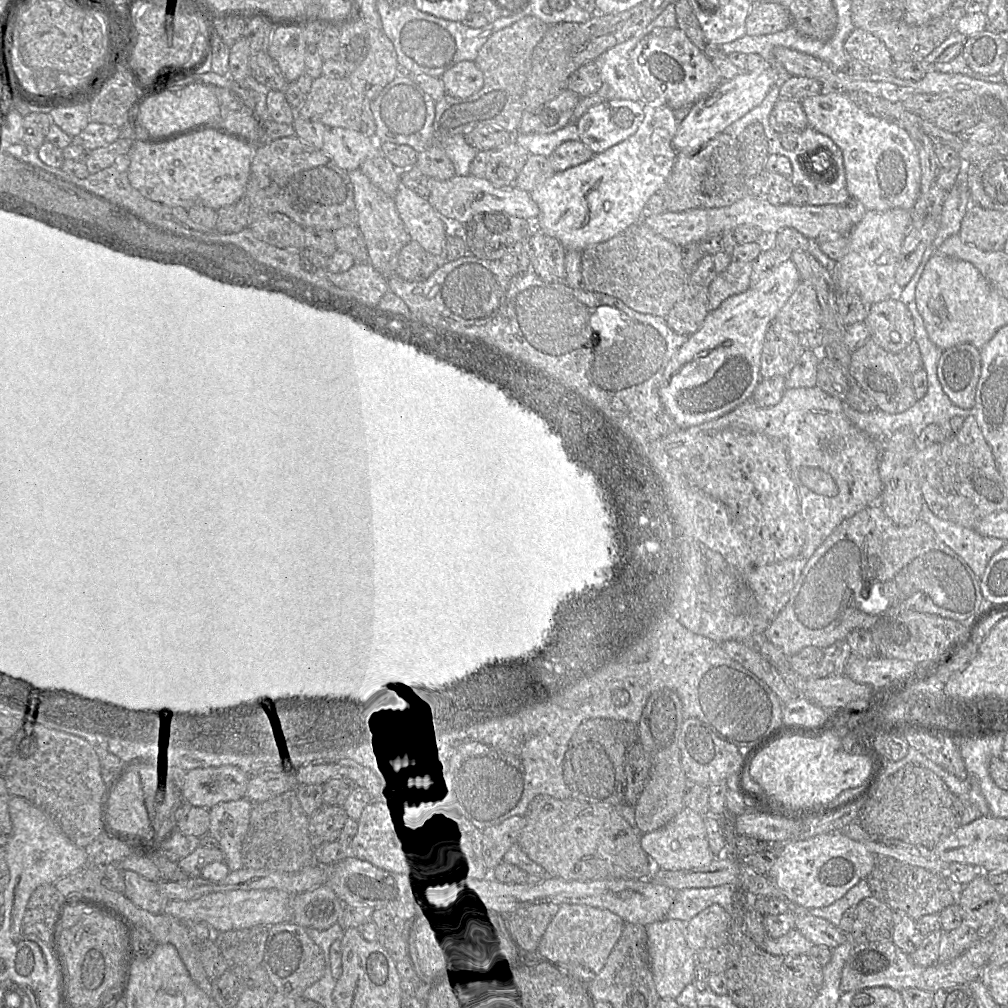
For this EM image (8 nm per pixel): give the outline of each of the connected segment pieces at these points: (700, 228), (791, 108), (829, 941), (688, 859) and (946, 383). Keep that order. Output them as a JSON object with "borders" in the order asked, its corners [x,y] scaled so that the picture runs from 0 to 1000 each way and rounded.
{"borders":[[[[740,192],[726,203],[713,206],[689,206],[675,210],[660,209],[656,212],[640,215],[637,218],[649,230],[662,238],[678,244],[686,240],[693,240],[706,232],[716,232],[719,228],[727,228],[731,224],[742,222],[756,228],[759,234],[767,234],[778,226],[789,226],[807,240],[813,240],[823,235],[841,233],[846,222],[836,212],[832,203],[766,203],[760,198]]],[[[774,97],[763,114],[764,125],[772,132],[797,130],[803,126],[794,100]]],[[[790,907],[789,921],[807,938],[820,938],[823,941],[842,933],[840,928],[822,914],[803,907]]],[[[679,802],[657,821],[636,827],[635,836],[650,861],[657,863],[671,864],[697,860],[709,852],[703,841],[698,811],[684,802]]],[[[950,341],[935,348],[930,359],[930,375],[948,403],[964,408],[973,370],[972,347],[963,341]]]]}

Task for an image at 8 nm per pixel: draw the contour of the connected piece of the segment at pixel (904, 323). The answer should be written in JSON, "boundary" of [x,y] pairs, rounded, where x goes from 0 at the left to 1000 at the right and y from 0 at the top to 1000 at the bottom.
{"boundary":[[[890,293],[863,303],[858,320],[864,336],[882,350],[890,352],[907,338],[905,313]]]}

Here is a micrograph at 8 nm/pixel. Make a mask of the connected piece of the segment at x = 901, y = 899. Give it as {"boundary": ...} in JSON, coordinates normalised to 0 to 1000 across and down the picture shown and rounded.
{"boundary":[[[869,850],[865,864],[859,870],[865,890],[894,904],[906,913],[921,907],[932,907],[942,898],[949,897],[938,873],[938,865],[924,865],[918,861],[893,855],[884,850]]]}

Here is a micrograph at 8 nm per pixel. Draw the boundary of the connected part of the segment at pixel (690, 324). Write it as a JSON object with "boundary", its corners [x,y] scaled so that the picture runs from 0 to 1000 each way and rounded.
{"boundary":[[[684,281],[660,317],[669,329],[684,334],[691,329],[702,310],[702,286]]]}

